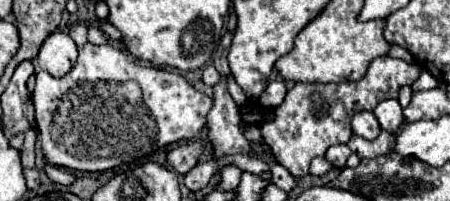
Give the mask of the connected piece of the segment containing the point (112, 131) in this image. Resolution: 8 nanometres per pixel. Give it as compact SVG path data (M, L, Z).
M86 43L80 49L78 61L68 75L56 79L46 71L38 71L32 103L46 161L76 171L108 171L122 163L144 159L170 143L192 139L204 129L206 115L214 105L208 95L196 91L184 77L172 71L138 65L112 45L92 43Z

